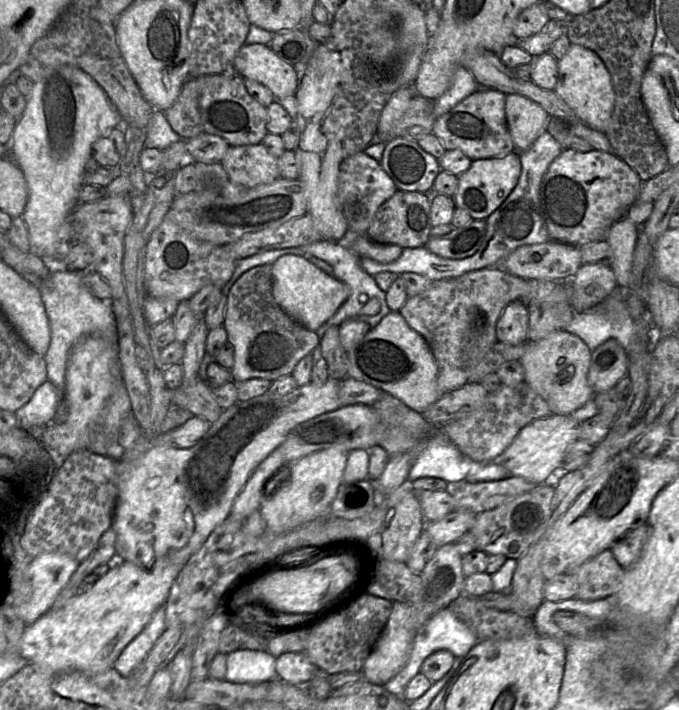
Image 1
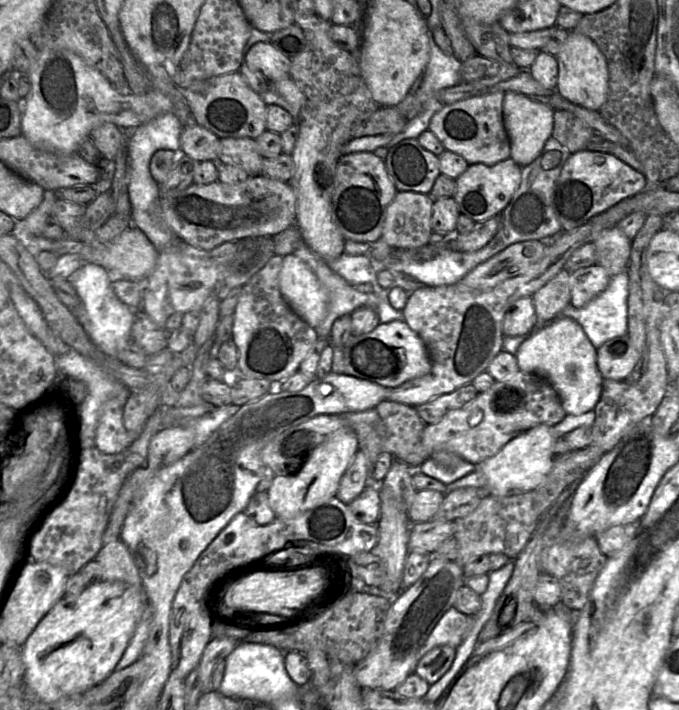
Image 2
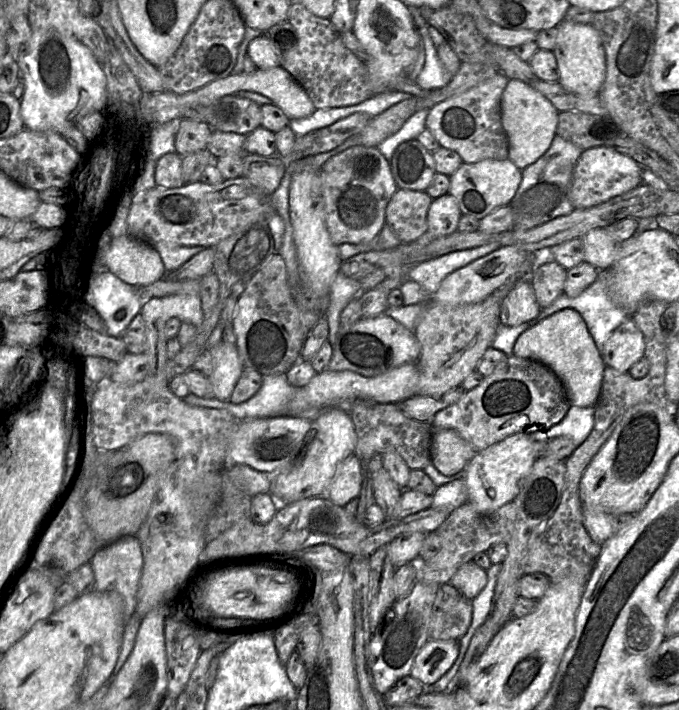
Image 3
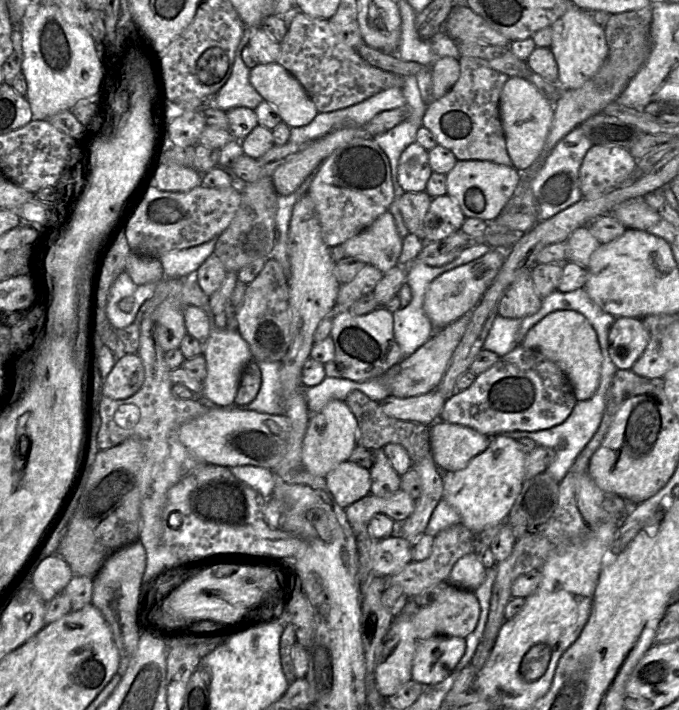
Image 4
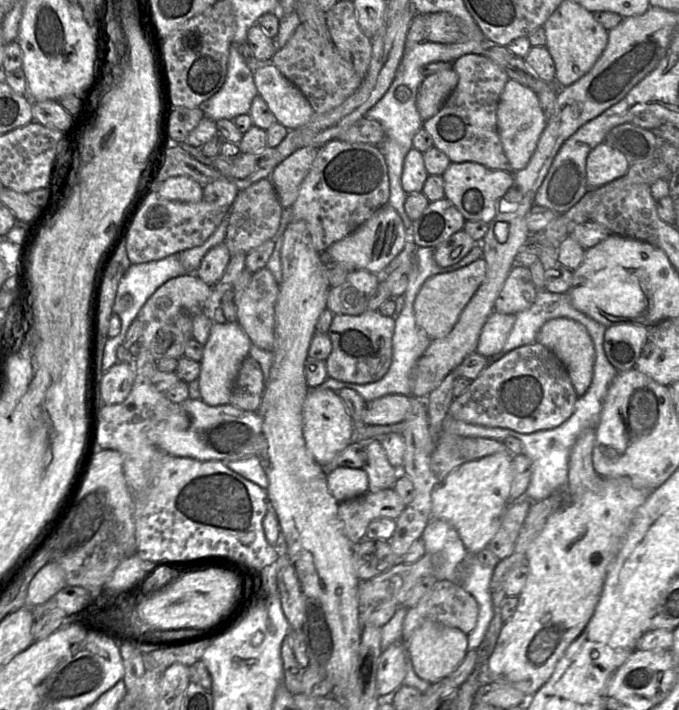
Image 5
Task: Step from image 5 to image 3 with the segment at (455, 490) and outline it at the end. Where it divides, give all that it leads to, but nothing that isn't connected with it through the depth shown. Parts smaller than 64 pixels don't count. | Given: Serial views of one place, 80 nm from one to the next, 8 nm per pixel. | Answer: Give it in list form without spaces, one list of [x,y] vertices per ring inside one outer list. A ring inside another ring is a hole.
[[[514,434],[478,452],[468,463],[462,478],[468,488],[468,501],[480,513],[490,513],[514,500],[535,461],[548,441],[536,441],[529,434]]]

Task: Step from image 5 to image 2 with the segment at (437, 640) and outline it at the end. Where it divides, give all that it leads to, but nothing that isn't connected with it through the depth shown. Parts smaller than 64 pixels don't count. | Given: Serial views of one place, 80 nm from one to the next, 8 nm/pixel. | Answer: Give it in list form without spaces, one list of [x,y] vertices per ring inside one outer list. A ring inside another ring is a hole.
[[[451,646],[435,647],[419,660],[414,674],[431,685],[446,673],[455,659],[455,655],[456,649]]]

